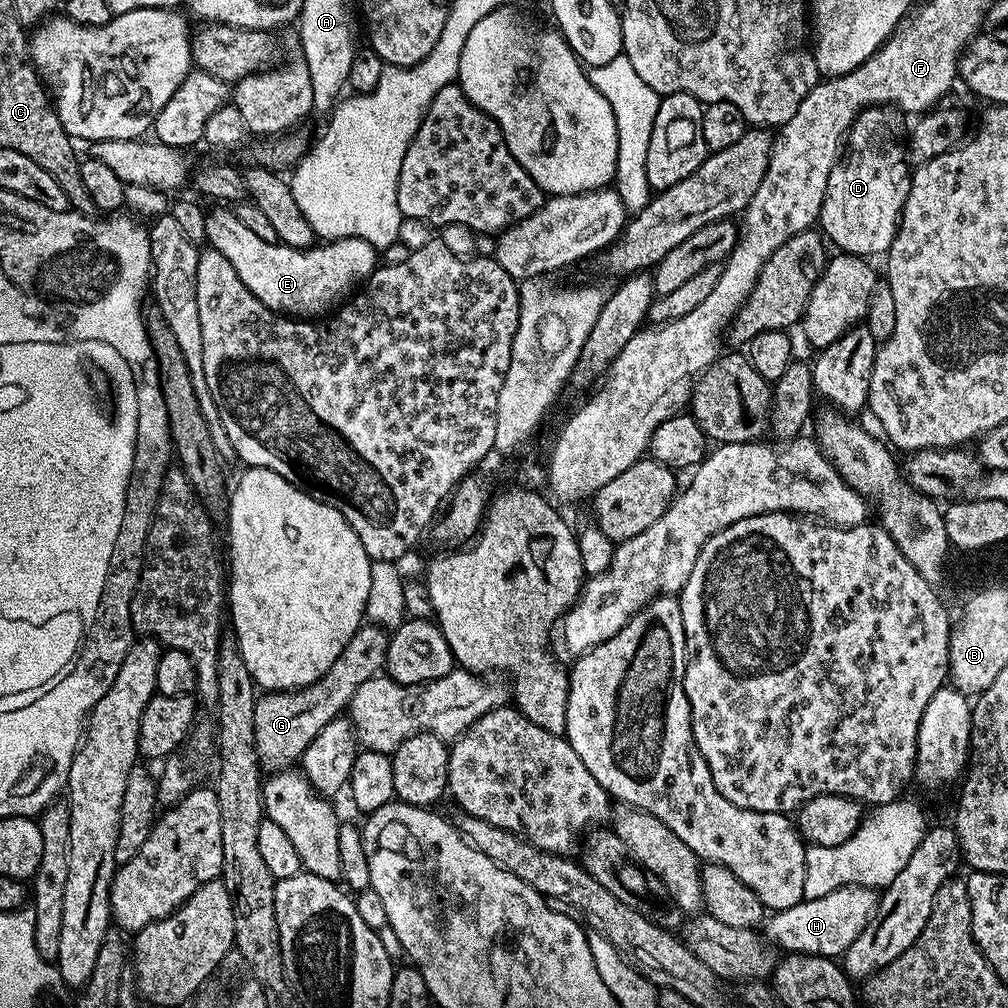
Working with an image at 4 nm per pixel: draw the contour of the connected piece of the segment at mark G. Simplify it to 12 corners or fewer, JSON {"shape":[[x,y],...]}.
{"shape":[[365,623],[309,688],[254,704],[257,758],[295,765],[381,675],[389,633]]}

